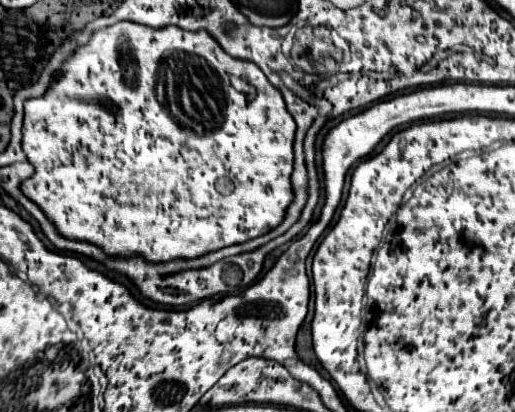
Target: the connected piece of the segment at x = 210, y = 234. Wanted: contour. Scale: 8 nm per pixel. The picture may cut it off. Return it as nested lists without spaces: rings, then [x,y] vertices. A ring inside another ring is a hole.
[[[118,22],[110,28],[104,28],[92,36],[92,40],[78,48],[78,52],[64,62],[62,72],[56,76],[56,82],[48,88],[48,92],[42,98],[28,100],[24,104],[24,138],[22,148],[28,156],[28,160],[34,164],[36,172],[32,178],[22,182],[22,192],[34,200],[44,214],[56,224],[58,232],[68,238],[80,238],[90,240],[104,248],[108,254],[118,256],[130,256],[132,252],[142,254],[150,262],[166,262],[172,258],[196,258],[200,254],[218,250],[222,246],[246,242],[250,238],[256,238],[274,226],[282,222],[284,210],[292,202],[292,186],[290,186],[290,174],[292,174],[292,142],[296,132],[296,122],[286,110],[282,94],[266,80],[262,70],[248,62],[228,56],[218,42],[208,32],[188,32],[180,30],[178,26],[166,26],[160,30],[138,26],[134,22]],[[230,76],[240,76],[250,86],[256,88],[256,96],[248,98],[246,94],[238,92],[230,84]],[[220,178],[228,178],[228,186],[232,186],[228,192],[220,190]]]

